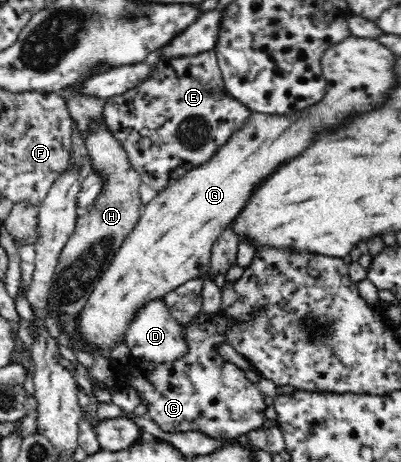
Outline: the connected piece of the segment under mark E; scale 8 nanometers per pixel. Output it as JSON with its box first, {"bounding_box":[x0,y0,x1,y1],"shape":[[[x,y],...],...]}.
{"bounding_box":[104,50,253,192],"shape":[[[213,50],[194,56],[157,60],[154,66],[152,76],[141,85],[107,100],[104,122],[111,134],[121,142],[131,168],[137,171],[141,181],[160,192],[170,181],[209,161],[245,125],[253,111],[234,99],[226,90]]]}

